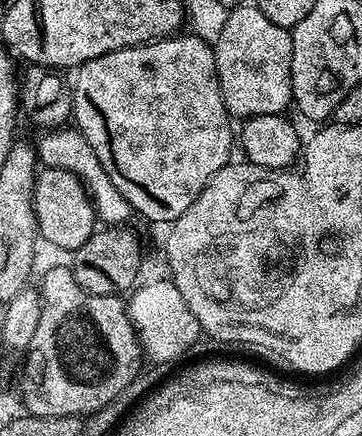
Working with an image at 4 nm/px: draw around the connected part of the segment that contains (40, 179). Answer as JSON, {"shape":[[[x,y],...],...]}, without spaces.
{"shape":[[[42,167],[38,171],[33,185],[33,209],[40,239],[62,248],[66,254],[76,252],[99,228],[97,211],[93,208],[89,192],[81,184],[81,179],[67,170]]]}

